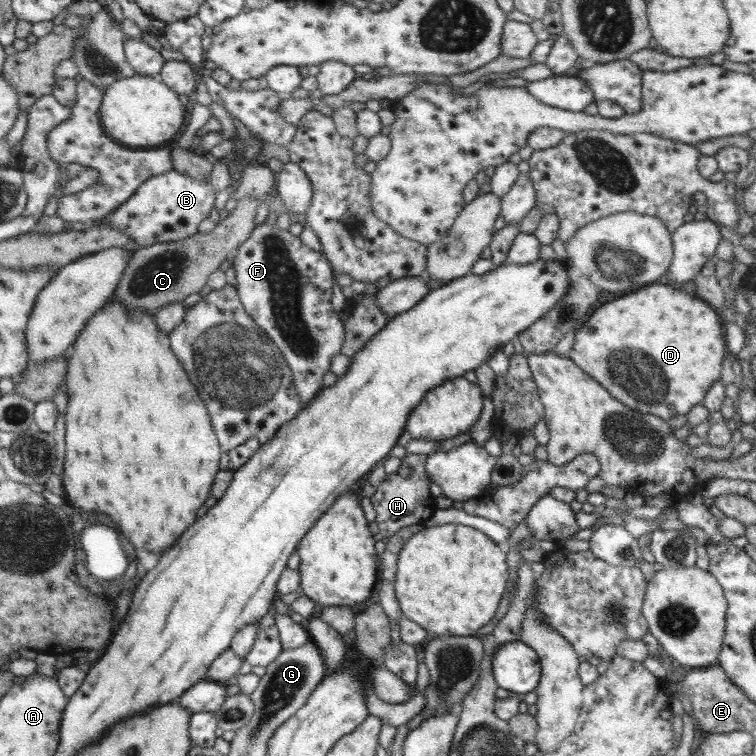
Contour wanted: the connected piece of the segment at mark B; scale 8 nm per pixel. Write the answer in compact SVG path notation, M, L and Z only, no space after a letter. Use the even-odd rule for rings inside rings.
M172 169L145 180L113 213L93 220L91 224L110 224L112 228L124 232L138 249L147 248L154 244L185 240L196 234L202 220L210 216L215 198L210 175L206 182L198 182Z

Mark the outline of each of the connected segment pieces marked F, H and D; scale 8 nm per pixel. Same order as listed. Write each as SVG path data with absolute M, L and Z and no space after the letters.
M266 222L253 228L248 240L239 245L236 258L231 261L236 270L235 288L245 312L280 348L291 370L296 395L300 398L303 408L306 408L306 404L310 404L316 395L325 389L324 374L330 370L332 356L341 352L346 336L345 326L331 306L334 278L331 264L322 252L304 245L298 236Z
M407 454L401 459L398 470L387 474L370 497L377 513L375 522L384 537L391 537L402 528L423 523L434 514L437 507L429 490L431 480L424 468L426 457L426 454Z
M657 283L600 306L575 335L568 358L582 372L628 408L665 421L676 414L686 415L693 406L702 403L710 386L720 379L727 352L724 324L708 304L698 297L692 298L677 286Z

